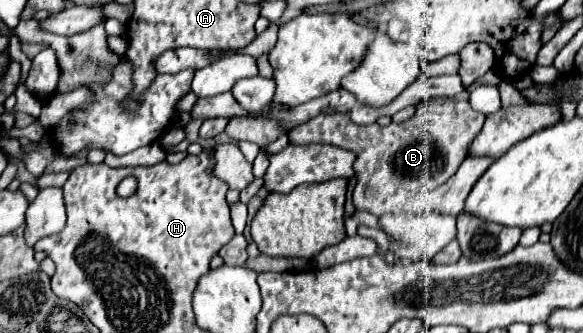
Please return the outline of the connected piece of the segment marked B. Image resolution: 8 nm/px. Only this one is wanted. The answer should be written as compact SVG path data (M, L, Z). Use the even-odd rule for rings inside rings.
M436 98L430 102L420 102L416 106L416 114L400 124L388 124L388 126L362 126L352 120L348 120L348 114L318 114L316 118L310 118L308 122L302 122L300 126L294 126L288 132L288 138L292 144L306 146L306 144L334 144L338 148L352 150L356 154L354 172L358 174L358 184L352 192L352 202L356 210L366 210L376 216L388 214L394 208L400 208L410 196L416 192L434 190L440 184L444 184L460 166L460 162L466 158L466 146L474 140L474 136L482 130L486 116L472 110L468 100L444 100Z

